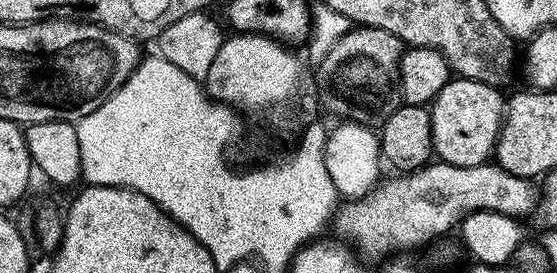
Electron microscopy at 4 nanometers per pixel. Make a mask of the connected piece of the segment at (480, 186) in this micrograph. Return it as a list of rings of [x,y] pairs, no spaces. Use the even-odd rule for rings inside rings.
[[[429,163],[419,171],[409,172],[407,175],[396,175],[393,181],[380,183],[372,192],[360,200],[349,200],[339,206],[334,217],[334,229],[341,233],[343,240],[348,243],[357,241],[364,253],[384,253],[392,255],[395,249],[412,249],[431,237],[440,237],[443,233],[454,230],[464,218],[476,212],[498,212],[504,216],[523,219],[528,212],[535,210],[538,205],[538,189],[526,177],[518,177],[501,169],[496,163],[483,165],[448,165],[443,163]]]

